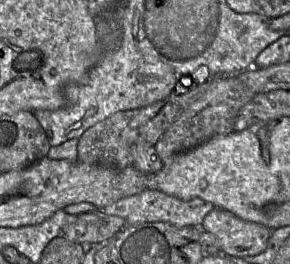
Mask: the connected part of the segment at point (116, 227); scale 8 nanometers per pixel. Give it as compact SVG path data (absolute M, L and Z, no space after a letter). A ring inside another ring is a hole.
M96 210L79 214L76 222L63 227L61 235L79 244L96 244L110 241L125 226L126 221L122 217Z

